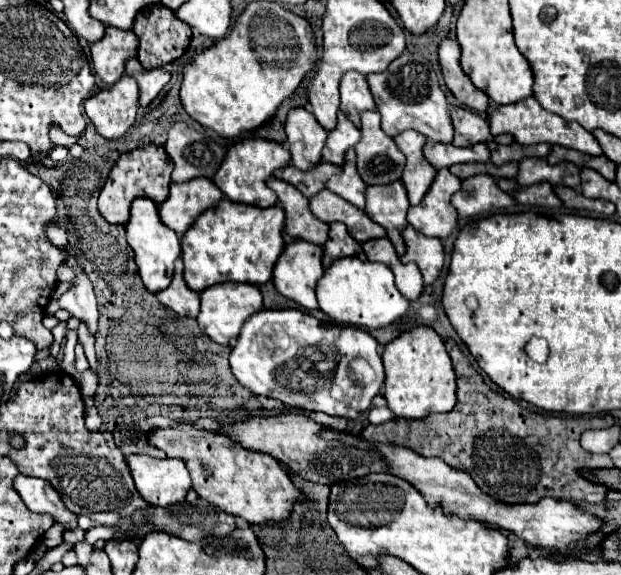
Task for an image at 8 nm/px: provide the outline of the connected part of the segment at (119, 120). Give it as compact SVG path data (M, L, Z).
M123 76L111 88L97 92L85 102L85 112L95 130L107 138L121 138L135 122L139 108L139 88L131 76Z

